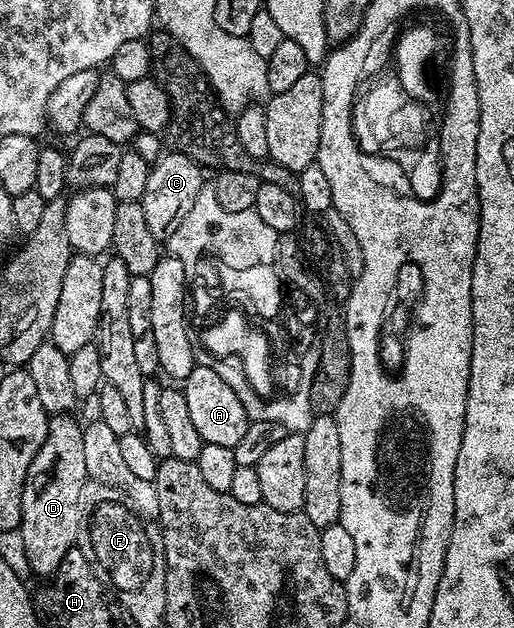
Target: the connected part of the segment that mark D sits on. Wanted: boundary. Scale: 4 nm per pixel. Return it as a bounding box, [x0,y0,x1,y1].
[21,414,87,576]

